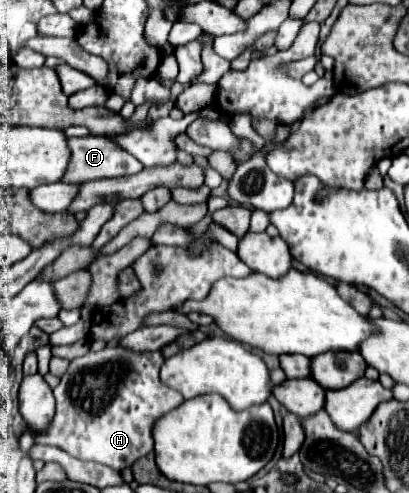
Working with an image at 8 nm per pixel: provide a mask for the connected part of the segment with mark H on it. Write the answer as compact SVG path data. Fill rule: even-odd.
M120 344L106 346L102 350L88 352L84 356L70 360L68 370L60 376L60 384L54 388L56 416L50 424L50 430L36 438L36 444L48 444L48 446L62 448L64 452L68 452L70 456L78 460L100 462L114 470L132 466L140 456L146 456L148 452L152 452L152 446L154 446L152 430L154 430L156 420L164 416L166 412L174 410L174 406L180 406L184 402L178 390L166 386L160 380L160 368L164 360L166 358L160 350L134 352Z

